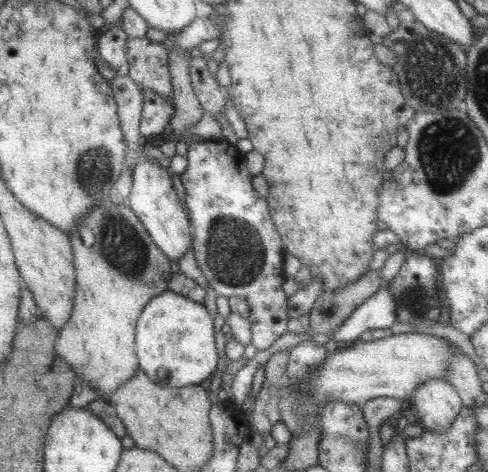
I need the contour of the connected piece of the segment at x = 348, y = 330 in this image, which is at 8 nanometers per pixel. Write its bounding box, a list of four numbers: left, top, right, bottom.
[331,282,395,349]

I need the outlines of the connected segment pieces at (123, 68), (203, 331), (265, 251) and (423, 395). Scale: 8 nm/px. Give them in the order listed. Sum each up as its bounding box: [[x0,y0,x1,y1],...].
[[97,23,127,76],[134,290,217,387],[179,138,287,351],[412,379,462,433]]

